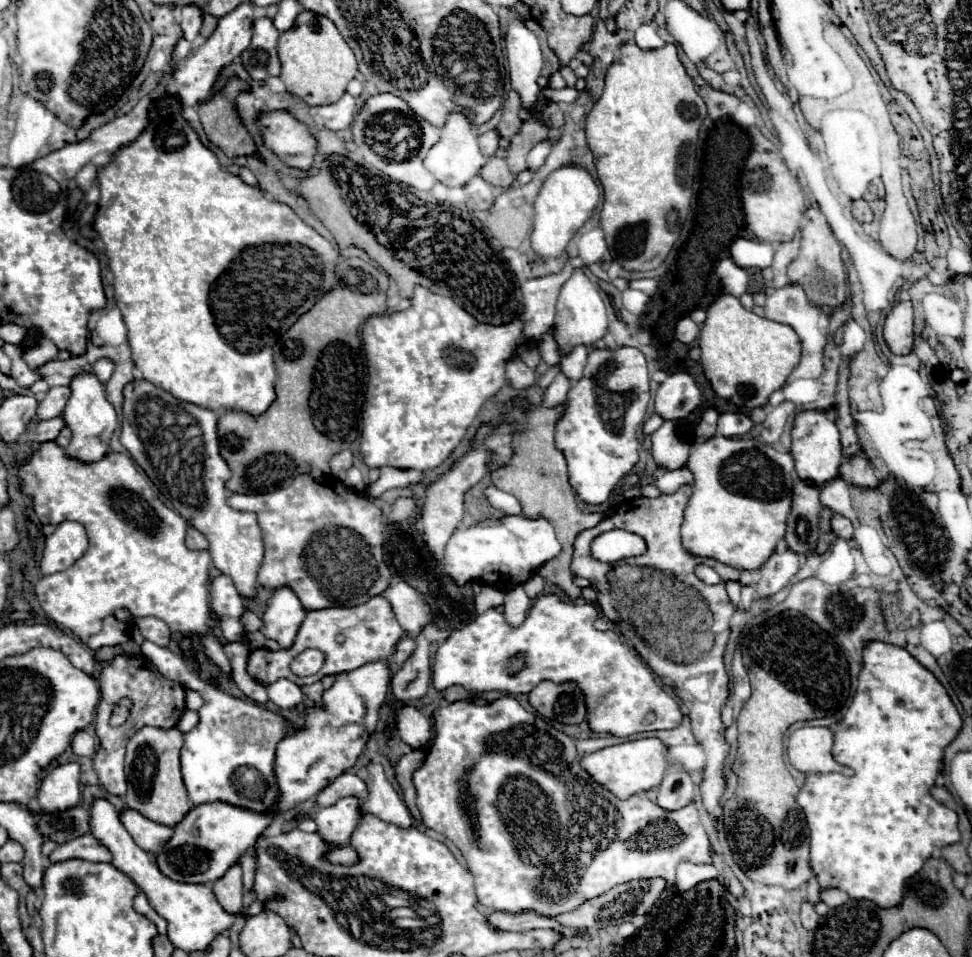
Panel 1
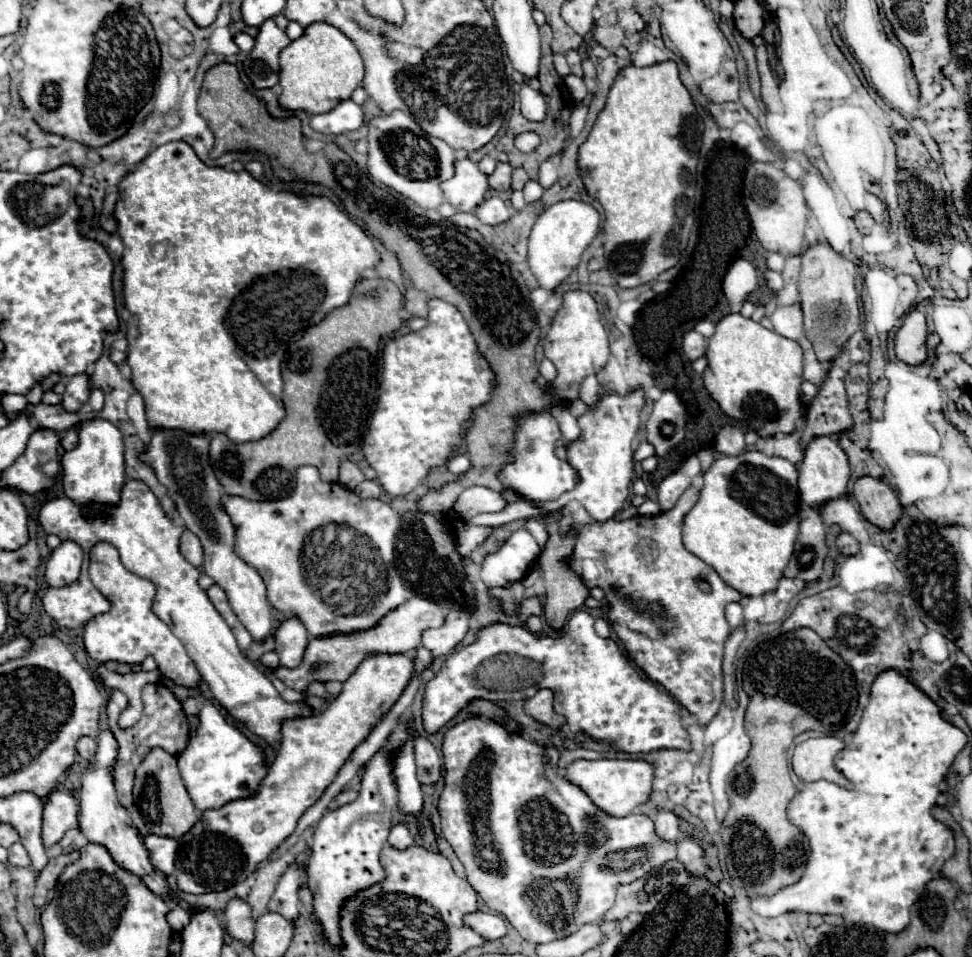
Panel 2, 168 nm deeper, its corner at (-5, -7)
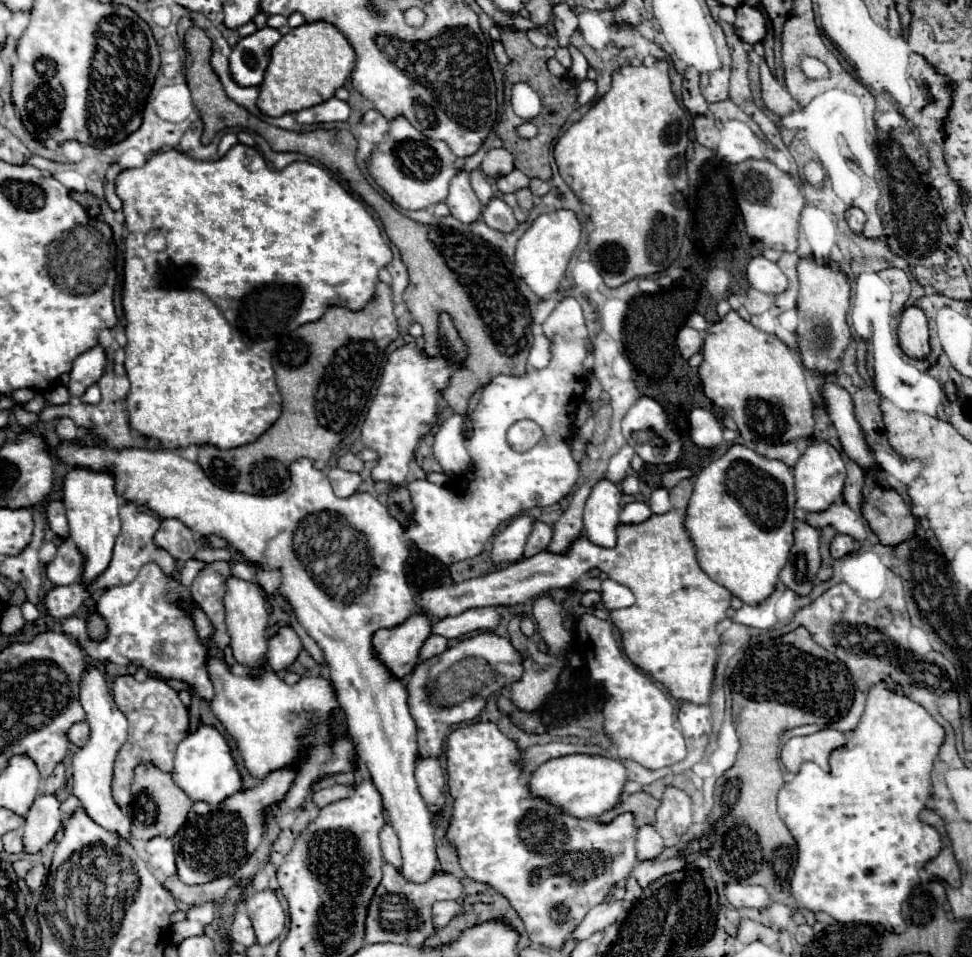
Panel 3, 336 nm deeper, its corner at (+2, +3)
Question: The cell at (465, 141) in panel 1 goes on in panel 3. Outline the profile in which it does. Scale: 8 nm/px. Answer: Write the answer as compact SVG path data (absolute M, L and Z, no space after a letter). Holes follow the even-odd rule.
M458 172L452 178L446 206L450 208L450 214L464 224L474 224L482 218L484 206L478 202L478 198L470 186L470 176L466 172Z

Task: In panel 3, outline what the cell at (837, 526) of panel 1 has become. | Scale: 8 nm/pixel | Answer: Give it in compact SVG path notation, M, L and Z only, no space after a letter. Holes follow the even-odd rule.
M838 534L830 544L832 558L842 558L842 556L846 556L850 552L854 552L854 540L850 536L846 536L846 534Z

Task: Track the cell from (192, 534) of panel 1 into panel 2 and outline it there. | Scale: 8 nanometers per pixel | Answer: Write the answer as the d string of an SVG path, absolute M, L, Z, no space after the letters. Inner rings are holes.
M185 530L183 536L181 536L181 554L185 556L185 560L189 560L193 566L201 566L203 564L203 558L201 558L201 542L199 538Z

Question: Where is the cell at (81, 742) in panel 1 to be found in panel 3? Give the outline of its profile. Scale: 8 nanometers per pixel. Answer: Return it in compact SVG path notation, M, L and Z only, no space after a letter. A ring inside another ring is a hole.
M78 722L78 724L74 724L74 726L68 730L68 740L70 740L72 744L76 744L78 748L86 746L86 742L88 742L88 736L90 736L88 722Z

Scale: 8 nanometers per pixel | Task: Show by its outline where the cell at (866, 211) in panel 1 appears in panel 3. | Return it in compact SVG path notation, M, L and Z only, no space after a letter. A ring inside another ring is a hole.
M848 208L848 210L846 210L846 222L848 222L848 226L850 226L856 234L860 234L862 228L864 228L866 216L864 216L864 212L862 212L860 208Z

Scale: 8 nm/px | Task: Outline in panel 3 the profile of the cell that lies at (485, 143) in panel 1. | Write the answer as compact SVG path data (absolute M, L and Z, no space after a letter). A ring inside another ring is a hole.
M474 170L470 174L470 184L472 184L472 190L476 192L480 204L486 206L490 202L490 198L494 196L494 192L492 192L492 186L486 182L486 178L480 174L480 170Z

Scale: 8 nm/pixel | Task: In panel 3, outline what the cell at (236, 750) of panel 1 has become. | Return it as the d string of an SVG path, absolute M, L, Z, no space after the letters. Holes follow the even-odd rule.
M200 726L196 732L186 736L178 744L172 778L194 802L202 800L208 804L220 804L222 800L226 800L242 788L242 780L232 760L230 748L224 736L212 726Z

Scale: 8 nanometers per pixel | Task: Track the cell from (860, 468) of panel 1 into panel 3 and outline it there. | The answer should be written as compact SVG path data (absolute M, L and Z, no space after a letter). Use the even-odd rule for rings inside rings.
M876 486L864 500L864 518L868 520L872 532L884 546L898 546L916 536L918 520L912 516L910 506L892 488Z

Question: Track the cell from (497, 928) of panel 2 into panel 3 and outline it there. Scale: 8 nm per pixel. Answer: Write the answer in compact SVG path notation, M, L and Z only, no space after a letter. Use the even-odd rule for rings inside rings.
M448 900L448 902L436 902L432 906L432 924L434 928L442 928L446 926L452 916L456 916L456 912L460 910L460 904L454 902L454 900Z

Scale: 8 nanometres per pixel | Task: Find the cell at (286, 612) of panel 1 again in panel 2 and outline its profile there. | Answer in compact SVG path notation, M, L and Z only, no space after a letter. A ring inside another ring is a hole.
M297 616L283 620L275 632L275 644L277 644L275 650L279 654L281 666L287 668L299 666L307 642L309 642L309 632Z

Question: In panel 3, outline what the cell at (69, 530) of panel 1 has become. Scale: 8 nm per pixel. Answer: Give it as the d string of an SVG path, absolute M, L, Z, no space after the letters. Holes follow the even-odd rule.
M64 540L58 546L56 558L46 566L46 576L54 586L68 586L74 584L76 578L82 574L82 556L74 542Z

